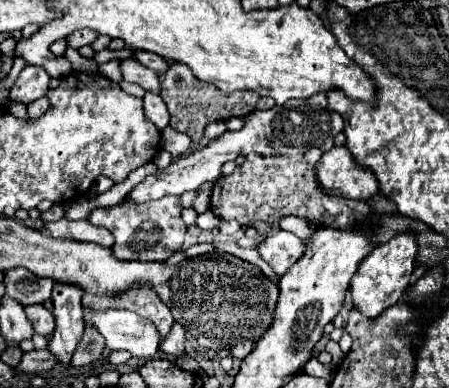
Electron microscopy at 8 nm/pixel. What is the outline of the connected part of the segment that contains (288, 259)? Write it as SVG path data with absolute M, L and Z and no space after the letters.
M277 231L269 235L259 247L259 255L263 261L271 265L271 269L281 277L289 271L289 267L303 255L303 241L287 231Z

